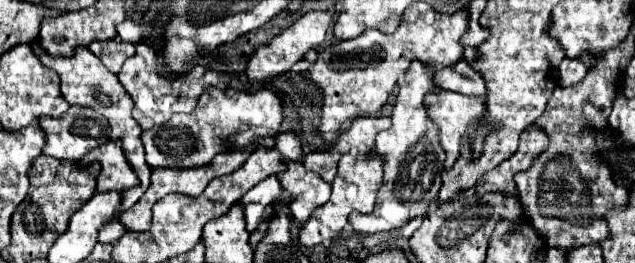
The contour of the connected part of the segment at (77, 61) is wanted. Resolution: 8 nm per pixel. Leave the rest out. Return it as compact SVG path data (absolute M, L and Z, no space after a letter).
M35 40L35 42L31 42L31 50L47 68L51 68L51 70L55 70L59 74L59 78L63 80L63 96L65 96L65 100L69 104L77 104L77 106L99 108L105 114L105 118L107 118L107 122L111 126L111 140L119 138L123 142L127 158L129 158L131 166L133 166L133 170L137 172L137 176L141 178L139 188L123 192L121 212L131 208L143 196L143 192L147 190L149 176L151 176L151 168L145 162L145 152L143 152L143 144L141 144L141 126L137 126L135 118L131 116L133 100L129 98L129 94L125 92L125 88L121 86L117 76L113 72L105 70L105 64L99 58L95 58L95 54L85 46L77 46L71 56L51 56L51 54L47 54L47 50L41 48L41 42Z

